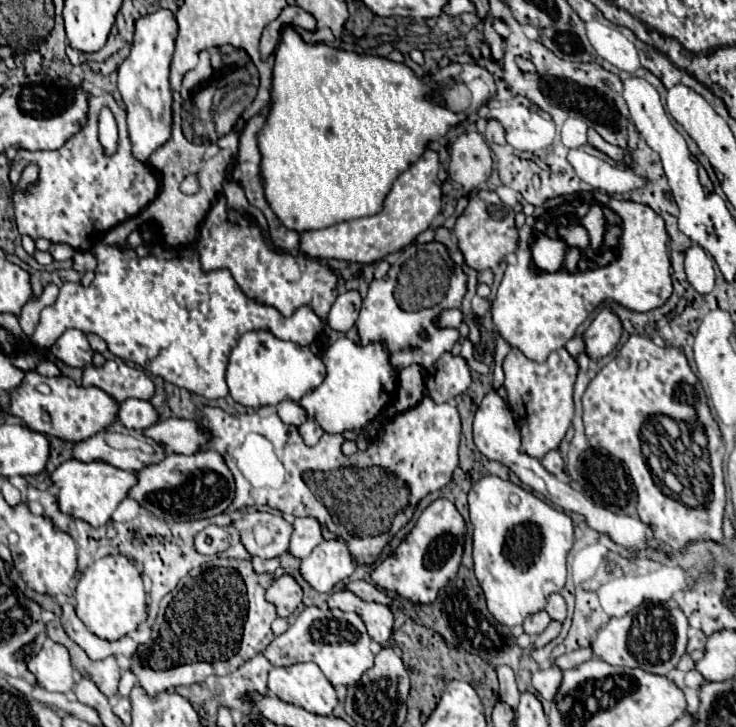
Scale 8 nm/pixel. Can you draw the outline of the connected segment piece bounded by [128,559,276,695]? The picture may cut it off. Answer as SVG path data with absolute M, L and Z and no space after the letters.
M250 559L224 563L208 563L198 577L182 585L166 609L166 643L160 643L162 635L156 635L130 659L128 669L138 677L146 693L158 695L174 691L178 685L200 683L208 675L228 675L274 639L270 625L276 619L276 609L264 599L266 587L274 581L272 573L254 573Z

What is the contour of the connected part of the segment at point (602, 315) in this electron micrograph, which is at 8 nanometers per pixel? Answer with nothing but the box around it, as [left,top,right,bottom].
[582,309,622,361]

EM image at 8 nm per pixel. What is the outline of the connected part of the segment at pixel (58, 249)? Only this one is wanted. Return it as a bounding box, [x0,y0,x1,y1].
[50,245,74,261]

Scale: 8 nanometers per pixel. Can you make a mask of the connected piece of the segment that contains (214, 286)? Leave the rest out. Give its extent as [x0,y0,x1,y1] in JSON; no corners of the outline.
[32,243,322,399]

